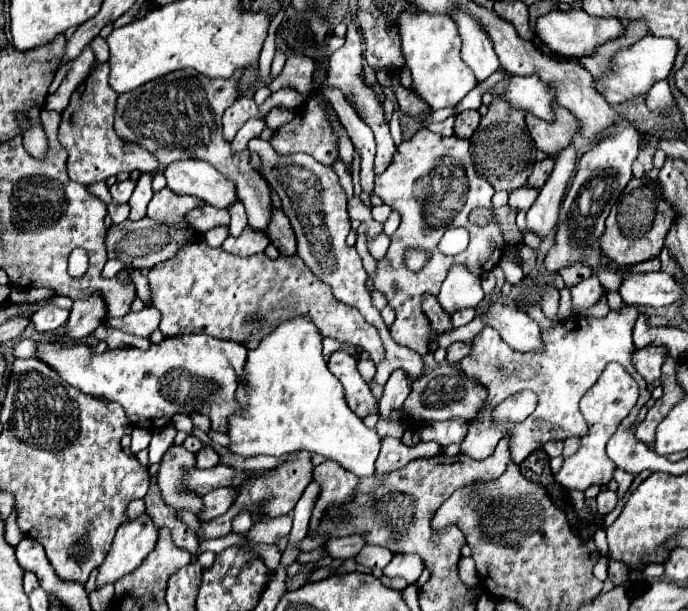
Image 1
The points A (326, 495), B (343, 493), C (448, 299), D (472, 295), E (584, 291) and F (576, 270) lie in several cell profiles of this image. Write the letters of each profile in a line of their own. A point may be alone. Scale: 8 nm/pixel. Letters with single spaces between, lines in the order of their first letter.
A B
C D
E
F

